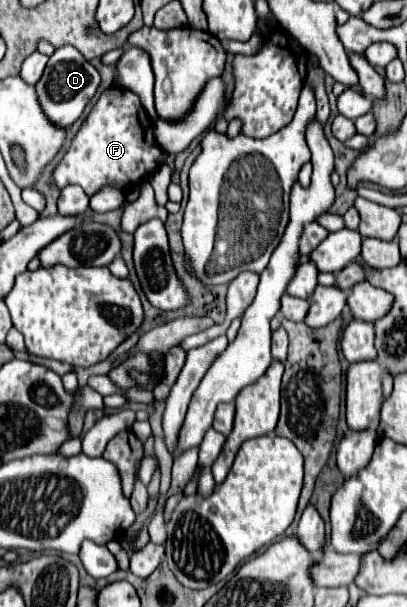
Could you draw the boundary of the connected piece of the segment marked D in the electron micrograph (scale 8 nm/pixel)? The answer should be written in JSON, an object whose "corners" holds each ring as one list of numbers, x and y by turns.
{"corners":[[65,45,49,57,43,77,39,79,35,89,39,95,39,103,45,109,45,115,49,115,49,119,53,123,57,123,59,127,69,127,81,117,81,113,89,105,89,101,95,97,99,83,101,83,101,77,97,73,97,69,75,47]]}

